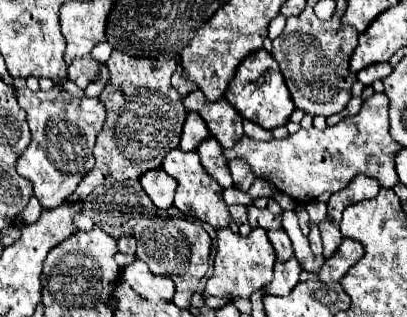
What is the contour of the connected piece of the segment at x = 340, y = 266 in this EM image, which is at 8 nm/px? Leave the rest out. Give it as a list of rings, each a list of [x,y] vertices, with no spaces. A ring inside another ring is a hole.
[[[343,239],[339,249],[325,259],[323,267],[317,273],[307,273],[303,271],[299,281],[309,281],[309,279],[319,279],[319,281],[339,281],[341,275],[345,275],[345,271],[349,271],[349,267],[353,267],[353,263],[357,259],[361,259],[361,243],[353,241],[353,239]]]

